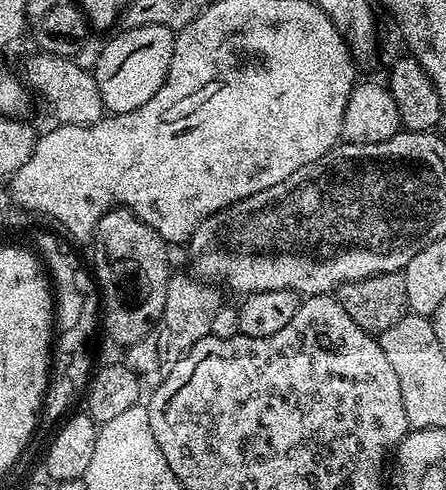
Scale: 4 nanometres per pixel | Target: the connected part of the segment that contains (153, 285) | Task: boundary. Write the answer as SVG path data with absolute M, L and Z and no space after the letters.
M110 209L105 214L105 225L97 226L101 228L101 237L105 237L105 249L121 261L121 265L117 265L117 269L121 269L121 281L96 281L103 306L103 333L122 347L136 345L152 333L163 315L171 276L170 250L167 242L130 209Z

